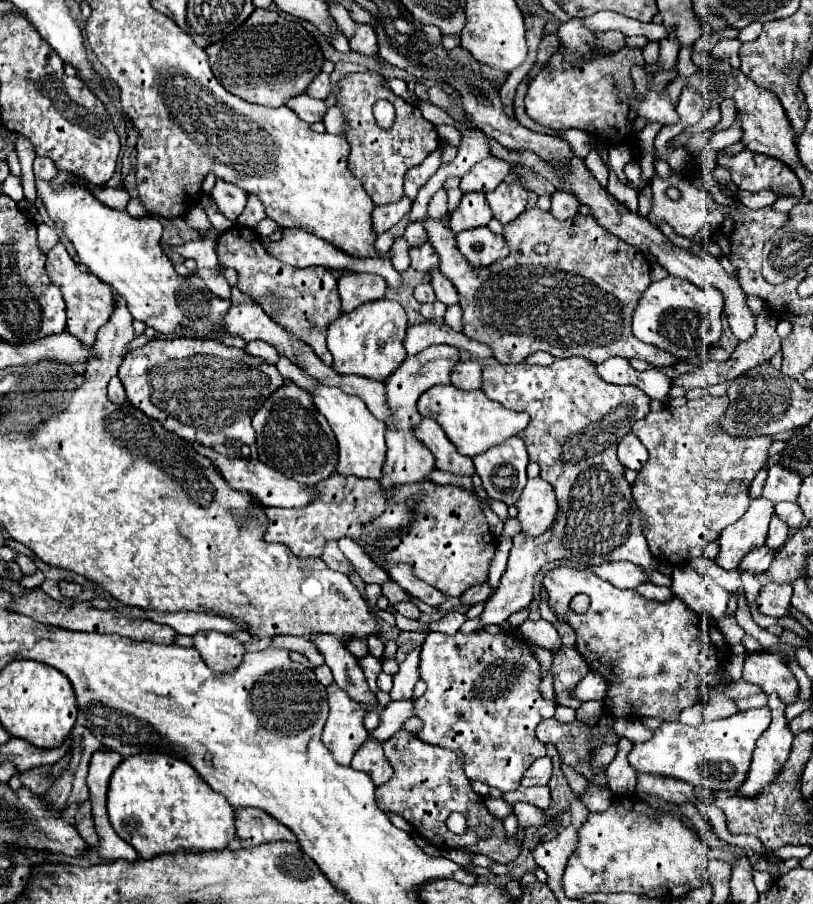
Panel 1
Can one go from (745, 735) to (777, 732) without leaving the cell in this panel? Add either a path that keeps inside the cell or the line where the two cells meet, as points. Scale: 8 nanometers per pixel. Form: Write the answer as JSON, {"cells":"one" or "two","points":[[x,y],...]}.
{"cells":"two","points":[[738,790],[744,784],[747,772],[750,770],[757,738],[760,738],[762,733],[770,726],[771,711],[768,706]]}

